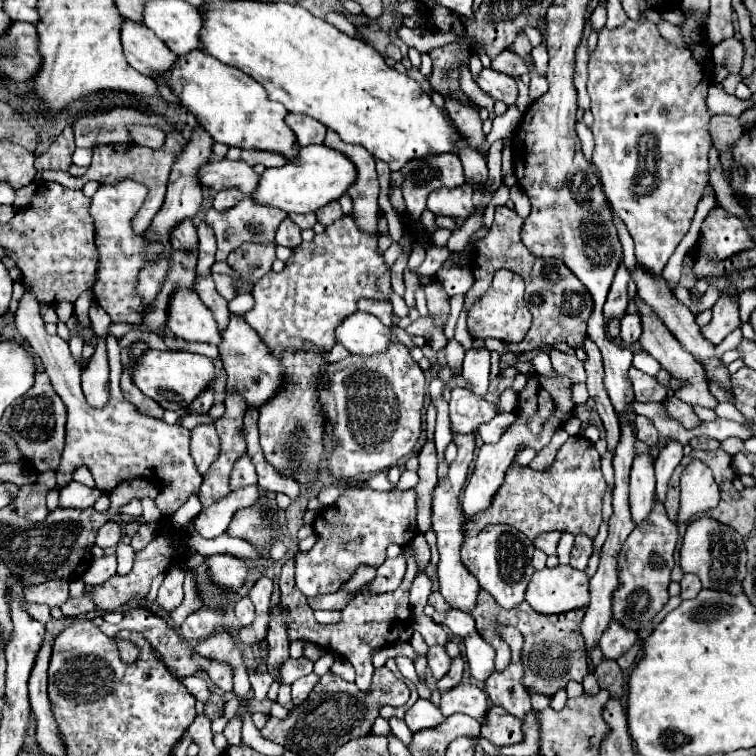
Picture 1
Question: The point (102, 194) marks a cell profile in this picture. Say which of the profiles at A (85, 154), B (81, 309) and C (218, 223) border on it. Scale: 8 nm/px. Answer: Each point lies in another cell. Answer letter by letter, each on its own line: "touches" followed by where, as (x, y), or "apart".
A: apart
B: touches (94, 294)
C: apart

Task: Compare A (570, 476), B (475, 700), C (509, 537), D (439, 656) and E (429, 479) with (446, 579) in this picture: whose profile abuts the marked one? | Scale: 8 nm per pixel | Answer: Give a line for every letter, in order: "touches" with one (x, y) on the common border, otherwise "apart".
A: touches (463, 526)
B: apart
C: touches (466, 566)
D: apart
E: touches (431, 502)

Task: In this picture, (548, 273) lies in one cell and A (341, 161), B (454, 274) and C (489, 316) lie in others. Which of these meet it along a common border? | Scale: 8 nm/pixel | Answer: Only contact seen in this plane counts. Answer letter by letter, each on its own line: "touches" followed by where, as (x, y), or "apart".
A: apart
B: touches (473, 279)
C: touches (523, 296)

